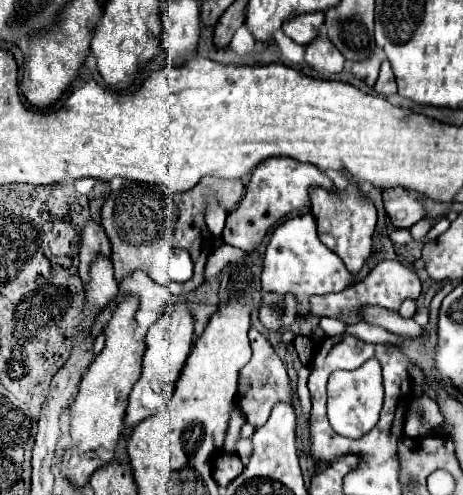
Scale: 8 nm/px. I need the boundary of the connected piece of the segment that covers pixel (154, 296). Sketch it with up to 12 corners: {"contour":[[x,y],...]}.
{"contour":[[147,272],[119,282],[121,292],[135,292],[135,319],[146,333],[163,310],[179,302]]}

